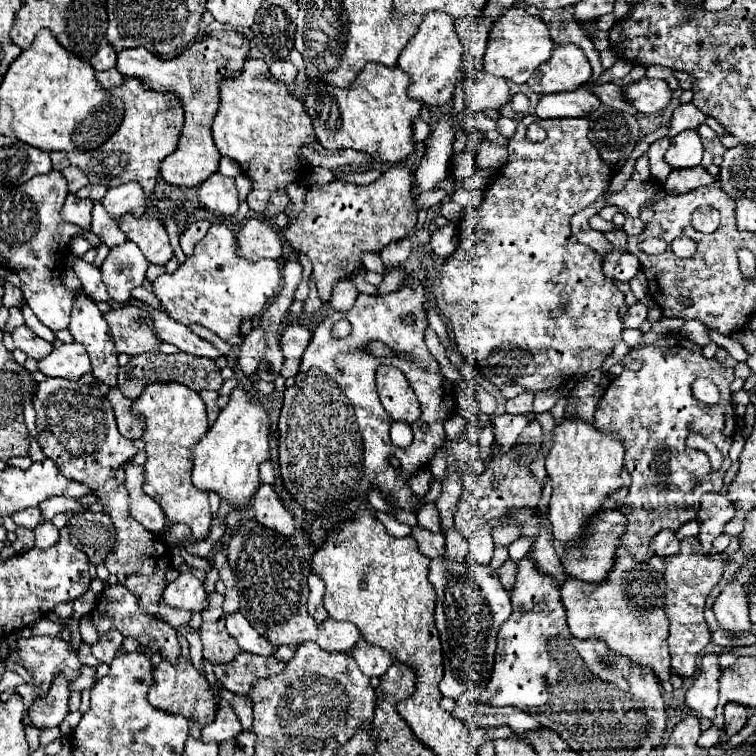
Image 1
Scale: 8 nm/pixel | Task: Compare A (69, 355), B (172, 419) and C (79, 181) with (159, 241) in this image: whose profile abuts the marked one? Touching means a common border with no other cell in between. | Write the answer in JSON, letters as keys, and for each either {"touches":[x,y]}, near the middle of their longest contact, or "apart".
{"A":"apart","B":"apart","C":"apart"}

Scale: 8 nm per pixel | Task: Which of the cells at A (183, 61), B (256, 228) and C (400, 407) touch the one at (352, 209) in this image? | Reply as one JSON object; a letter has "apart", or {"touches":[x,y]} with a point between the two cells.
{"A":"apart","B":{"touches":[266,220]},"C":"apart"}

